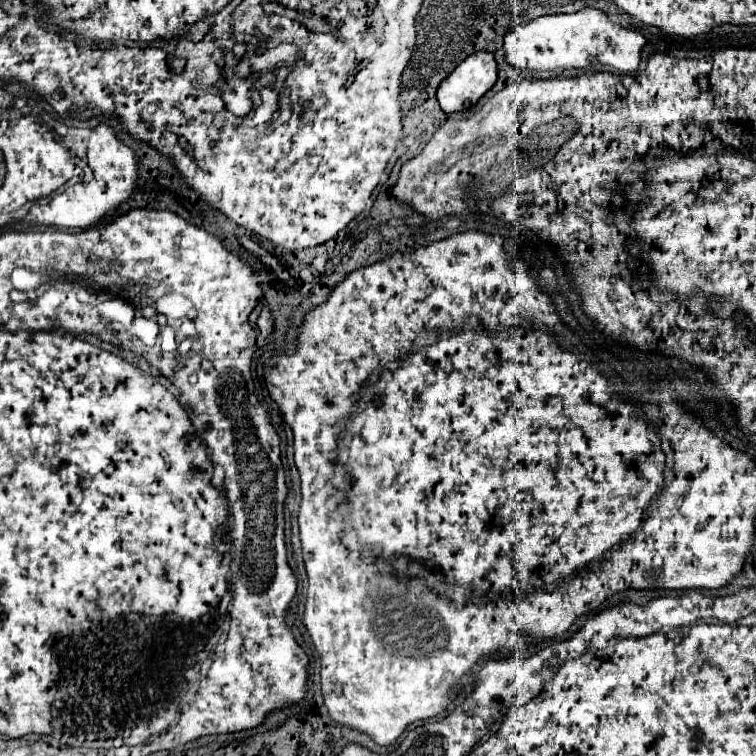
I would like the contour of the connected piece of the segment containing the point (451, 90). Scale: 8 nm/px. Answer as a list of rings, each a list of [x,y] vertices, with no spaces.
[[[473,53],[465,61],[461,61],[461,65],[457,65],[457,69],[447,77],[445,85],[437,89],[437,101],[443,113],[447,115],[467,111],[495,85],[495,81],[497,81],[497,63],[493,53]]]

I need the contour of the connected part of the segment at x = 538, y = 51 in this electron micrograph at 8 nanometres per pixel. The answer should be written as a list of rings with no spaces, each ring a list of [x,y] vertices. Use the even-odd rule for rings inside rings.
[[[581,9],[575,13],[543,15],[527,25],[515,27],[505,37],[507,61],[517,69],[531,69],[559,75],[569,69],[585,69],[589,65],[607,65],[621,73],[631,73],[641,63],[641,49],[645,37],[637,31],[625,29],[599,9]]]

